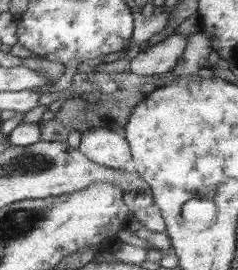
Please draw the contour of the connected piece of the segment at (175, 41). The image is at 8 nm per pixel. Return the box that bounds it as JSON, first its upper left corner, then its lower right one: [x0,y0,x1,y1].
[126,31,189,75]

